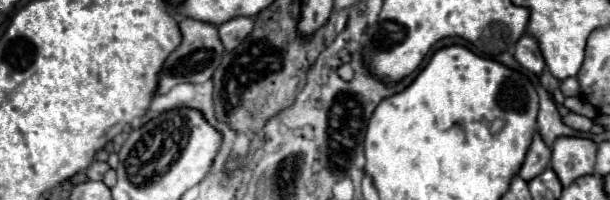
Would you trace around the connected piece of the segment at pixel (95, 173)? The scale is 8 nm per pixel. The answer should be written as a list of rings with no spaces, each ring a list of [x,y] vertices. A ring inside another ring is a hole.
[[[94,161],[88,169],[86,169],[86,173],[88,173],[88,179],[94,179],[94,181],[102,181],[102,177],[104,177],[104,173],[108,171],[110,167],[108,167],[108,163],[102,163],[102,161]]]

